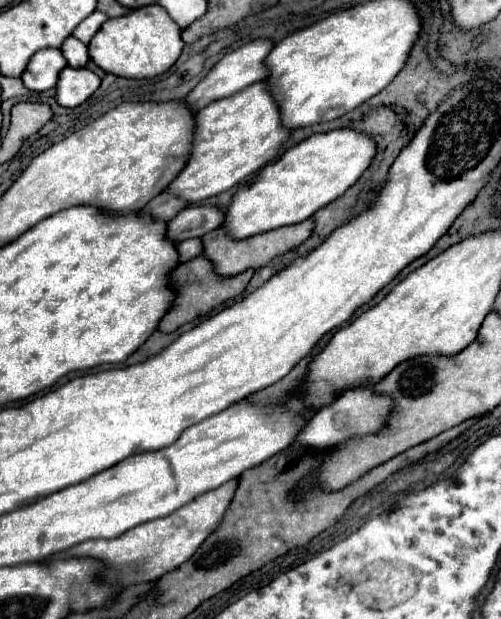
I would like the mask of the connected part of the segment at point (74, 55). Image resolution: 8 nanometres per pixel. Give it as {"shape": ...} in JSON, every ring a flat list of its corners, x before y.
{"shape":[[68,36,62,44,62,54,68,62,68,66,76,66,76,68,84,68,86,62,90,60,88,58,88,46,82,44,78,38,74,36]]}

